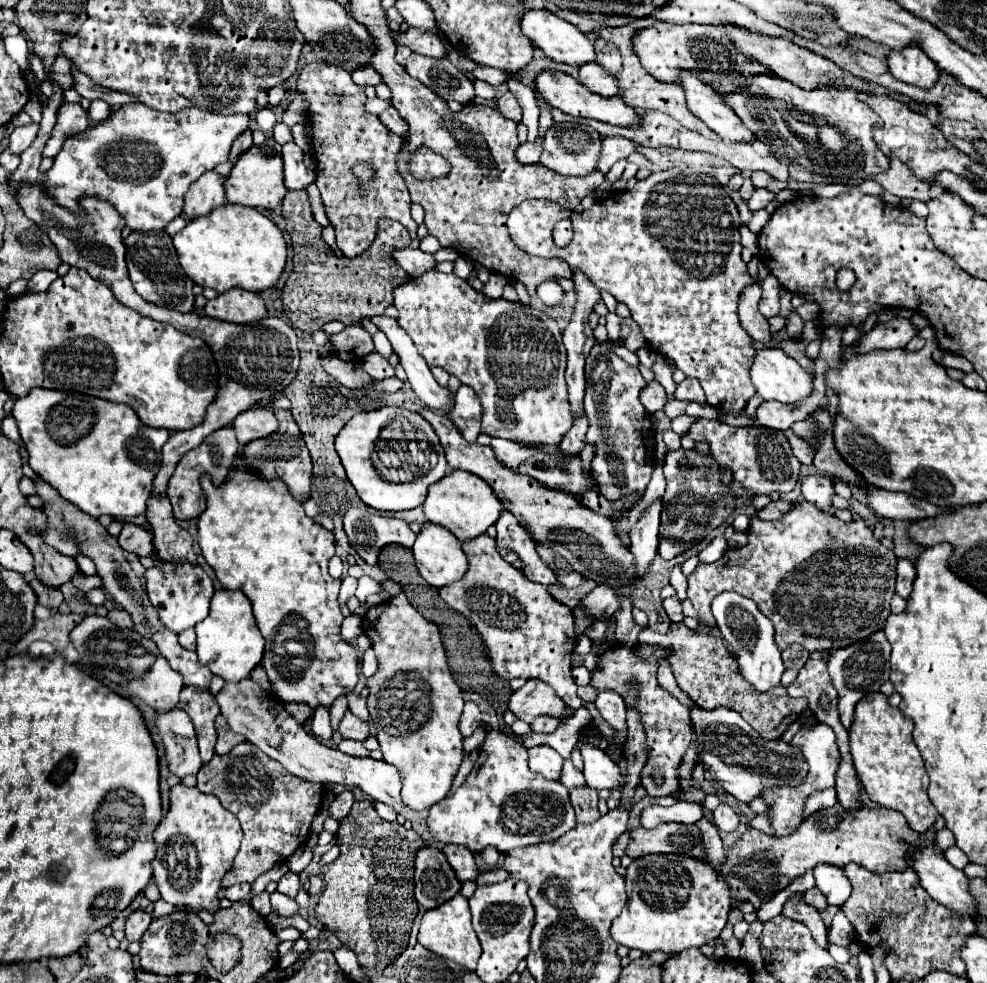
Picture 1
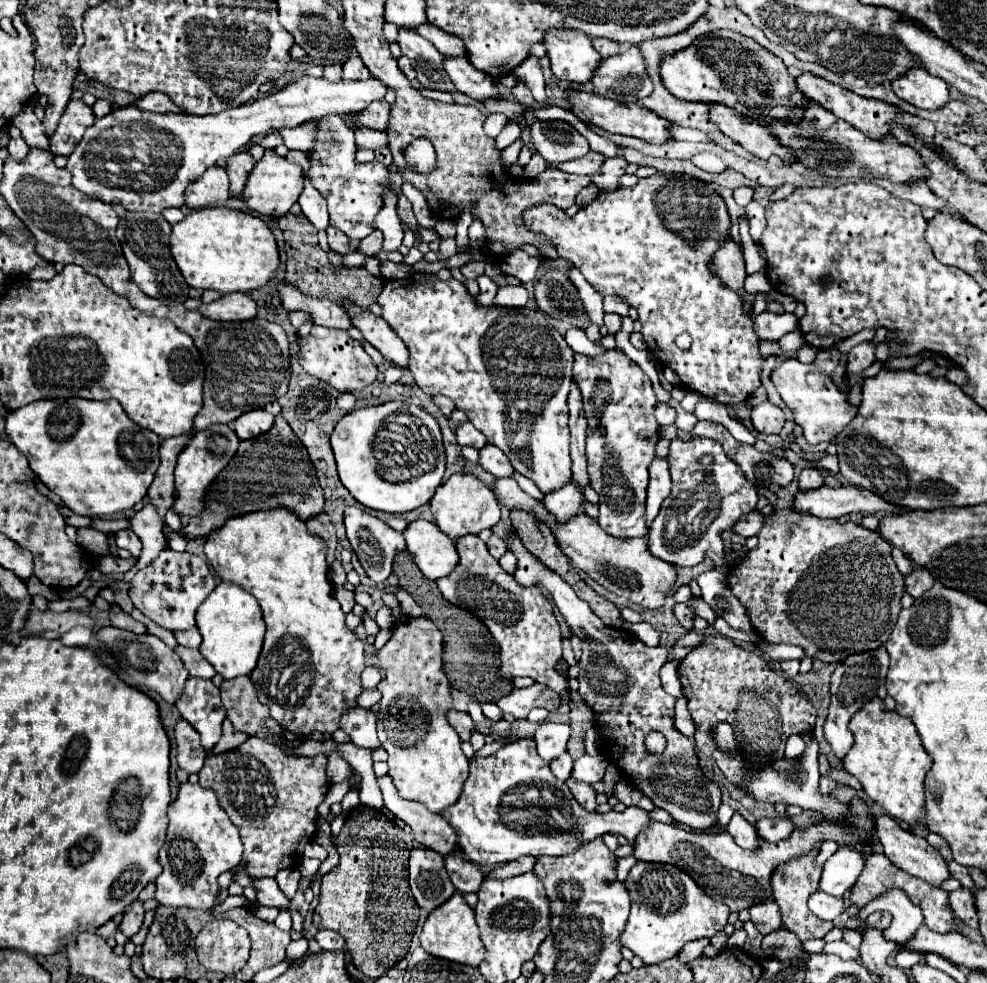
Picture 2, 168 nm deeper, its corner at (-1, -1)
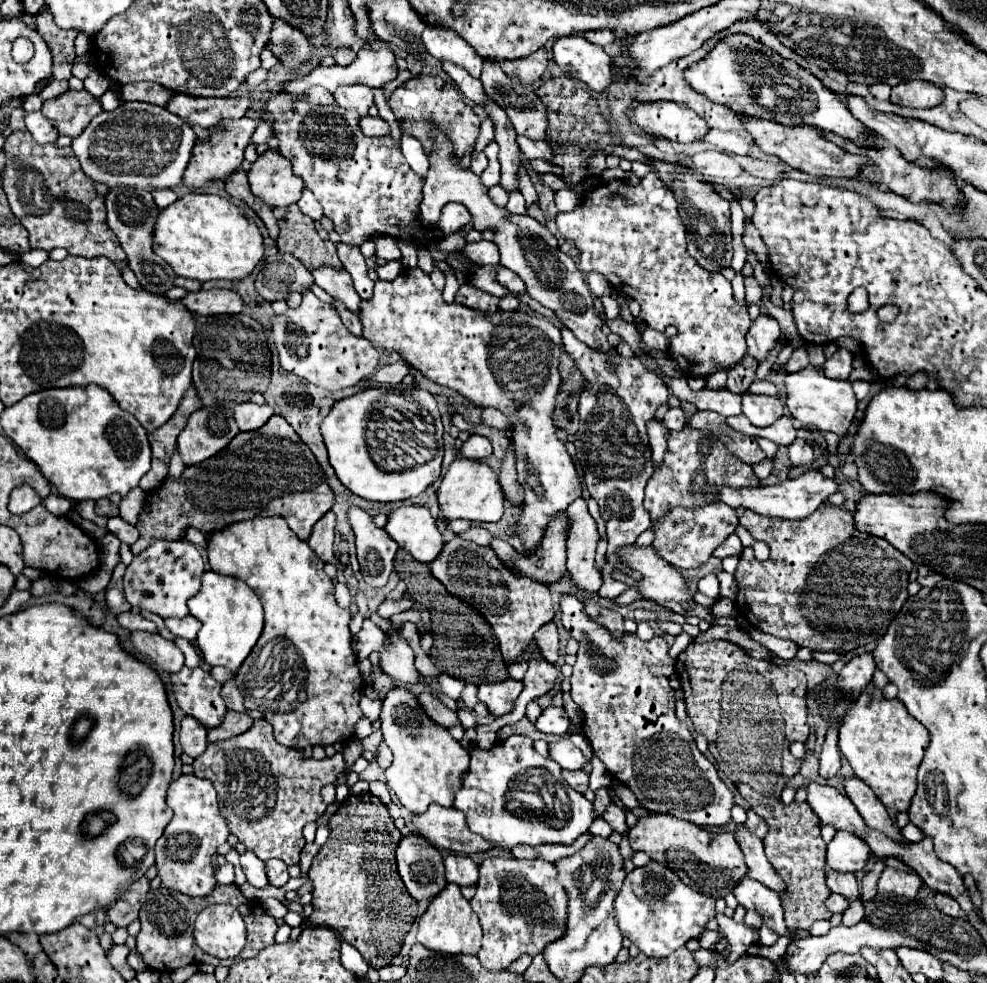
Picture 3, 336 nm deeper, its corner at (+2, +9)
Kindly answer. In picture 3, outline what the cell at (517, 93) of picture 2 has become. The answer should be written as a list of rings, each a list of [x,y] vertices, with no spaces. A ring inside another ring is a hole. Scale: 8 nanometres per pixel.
[[[543,48],[525,58],[501,62],[501,70],[509,78],[517,78],[523,84],[533,84],[533,82],[541,80],[541,76],[545,74],[545,68],[547,68],[547,54]]]

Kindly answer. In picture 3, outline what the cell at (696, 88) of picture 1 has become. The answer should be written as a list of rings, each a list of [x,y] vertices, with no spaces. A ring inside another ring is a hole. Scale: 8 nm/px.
[[[741,116],[741,124],[745,130],[753,136],[755,144],[765,152],[777,156],[781,162],[789,164],[791,168],[803,170],[813,176],[859,176],[859,168],[865,162],[861,156],[847,154],[843,148],[837,144],[829,142],[817,128],[811,126],[785,126],[775,120],[763,120],[763,118],[751,118],[751,116]]]

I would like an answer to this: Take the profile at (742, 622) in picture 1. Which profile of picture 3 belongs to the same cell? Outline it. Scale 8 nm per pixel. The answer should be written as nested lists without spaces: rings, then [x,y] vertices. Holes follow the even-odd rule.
[[[705,574],[705,576],[699,580],[697,588],[699,588],[699,592],[703,592],[703,594],[709,596],[709,598],[717,598],[717,596],[719,596],[719,580],[717,580],[715,574]]]

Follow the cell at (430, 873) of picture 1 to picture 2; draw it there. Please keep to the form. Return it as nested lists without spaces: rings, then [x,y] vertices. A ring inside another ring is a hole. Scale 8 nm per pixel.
[[[428,848],[410,850],[408,882],[414,900],[428,912],[444,904],[456,892],[444,870],[442,854]]]

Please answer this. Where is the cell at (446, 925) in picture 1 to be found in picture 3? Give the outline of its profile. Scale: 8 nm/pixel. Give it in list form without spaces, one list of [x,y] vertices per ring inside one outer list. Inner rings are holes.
[[[447,884],[443,892],[431,900],[427,912],[419,918],[417,940],[429,950],[445,954],[477,954],[481,948],[481,936],[481,924],[457,884]]]

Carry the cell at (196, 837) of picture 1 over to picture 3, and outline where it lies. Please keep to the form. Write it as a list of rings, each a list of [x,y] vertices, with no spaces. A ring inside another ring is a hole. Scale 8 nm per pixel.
[[[181,774],[167,790],[167,806],[173,810],[173,818],[155,844],[155,866],[161,886],[191,898],[209,896],[217,886],[213,856],[231,834],[227,822],[219,814],[215,788],[209,780],[197,778],[195,774]]]

